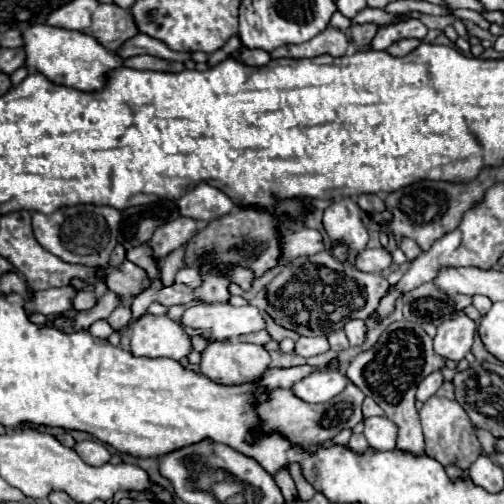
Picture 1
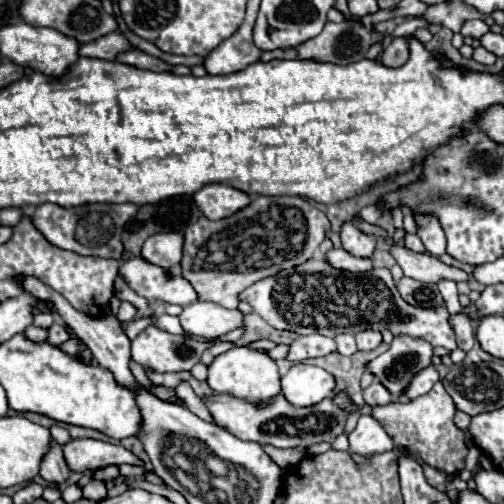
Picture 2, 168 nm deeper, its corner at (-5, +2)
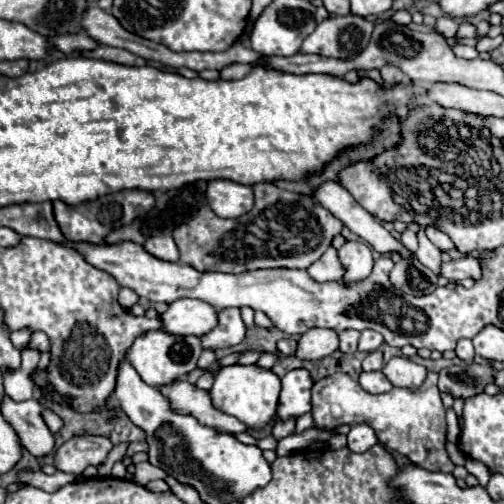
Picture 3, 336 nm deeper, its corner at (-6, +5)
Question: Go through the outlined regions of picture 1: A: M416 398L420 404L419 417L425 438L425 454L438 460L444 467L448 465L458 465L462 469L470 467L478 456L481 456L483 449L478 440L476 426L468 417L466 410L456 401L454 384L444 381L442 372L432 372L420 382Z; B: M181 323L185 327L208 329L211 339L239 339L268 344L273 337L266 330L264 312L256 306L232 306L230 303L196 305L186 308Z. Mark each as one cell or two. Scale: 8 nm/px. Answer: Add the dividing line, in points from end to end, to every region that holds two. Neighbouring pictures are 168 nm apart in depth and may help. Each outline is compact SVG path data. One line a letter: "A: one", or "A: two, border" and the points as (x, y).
A: two, border (445, 381), (430, 397), (420, 404)
B: two, border (265, 329), (252, 334), (244, 334), (238, 338)

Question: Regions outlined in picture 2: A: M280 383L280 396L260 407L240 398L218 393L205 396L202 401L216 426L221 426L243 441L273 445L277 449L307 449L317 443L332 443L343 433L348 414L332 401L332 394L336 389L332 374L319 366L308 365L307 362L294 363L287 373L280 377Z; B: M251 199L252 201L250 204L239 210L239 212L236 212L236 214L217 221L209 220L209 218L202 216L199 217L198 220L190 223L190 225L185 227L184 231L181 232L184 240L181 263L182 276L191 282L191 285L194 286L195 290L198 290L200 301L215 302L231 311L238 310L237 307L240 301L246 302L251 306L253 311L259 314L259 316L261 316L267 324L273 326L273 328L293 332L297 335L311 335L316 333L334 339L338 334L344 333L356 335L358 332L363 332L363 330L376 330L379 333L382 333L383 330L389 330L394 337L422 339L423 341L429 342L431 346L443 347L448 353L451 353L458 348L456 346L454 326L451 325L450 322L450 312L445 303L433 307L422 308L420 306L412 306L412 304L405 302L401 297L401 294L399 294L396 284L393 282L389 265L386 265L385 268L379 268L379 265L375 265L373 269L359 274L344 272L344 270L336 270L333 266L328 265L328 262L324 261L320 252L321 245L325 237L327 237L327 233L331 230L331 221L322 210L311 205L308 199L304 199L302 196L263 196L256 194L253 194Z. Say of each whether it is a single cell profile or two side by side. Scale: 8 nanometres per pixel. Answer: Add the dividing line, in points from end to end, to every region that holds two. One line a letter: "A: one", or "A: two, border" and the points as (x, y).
A: two, border (282, 392), (282, 395), (292, 405), (299, 408), (317, 403), (325, 397), (331, 397)
B: two, border (319, 253), (301, 264), (280, 269), (273, 275), (251, 283), (238, 293), (239, 301)

